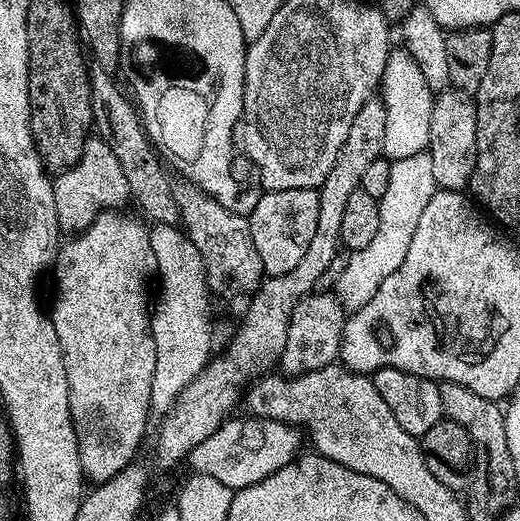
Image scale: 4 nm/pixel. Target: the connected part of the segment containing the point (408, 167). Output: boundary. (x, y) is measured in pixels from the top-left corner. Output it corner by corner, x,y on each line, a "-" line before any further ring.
429,151
412,154
408,158
400,158
390,165
388,186
378,200
380,206
380,227
372,242
364,250
356,250
345,258
346,265
338,272
336,295
347,313
358,312
380,290
380,285
388,274
396,274
408,255
408,246
412,246
412,237
416,235
416,226
424,214
428,202
432,202
434,193
439,191
436,178
432,175
432,158

